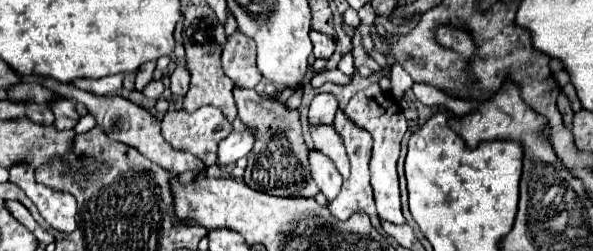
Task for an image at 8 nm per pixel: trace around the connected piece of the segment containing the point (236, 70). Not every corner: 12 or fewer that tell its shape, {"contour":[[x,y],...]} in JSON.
{"contour":[[234,31],[222,47],[222,69],[236,87],[254,89],[256,43]]}

